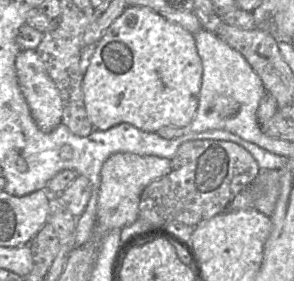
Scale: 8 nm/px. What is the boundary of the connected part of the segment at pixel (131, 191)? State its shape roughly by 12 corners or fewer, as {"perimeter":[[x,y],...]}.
{"perimeter":[[111,155],[101,169],[96,234],[138,219],[140,197],[171,160]]}

